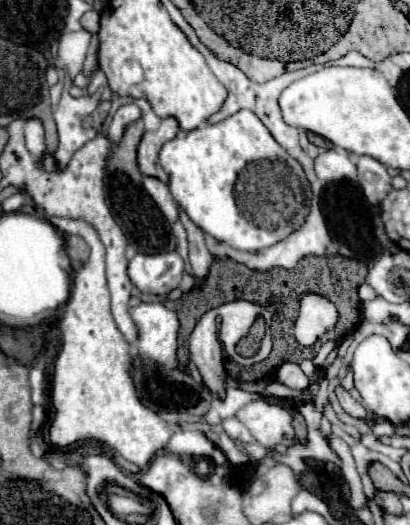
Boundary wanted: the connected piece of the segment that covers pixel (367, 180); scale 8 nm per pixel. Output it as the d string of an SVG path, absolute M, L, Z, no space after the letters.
M359 157L357 171L359 171L357 181L359 181L367 201L371 205L379 205L393 189L391 187L391 175L387 173L387 167L373 157Z

